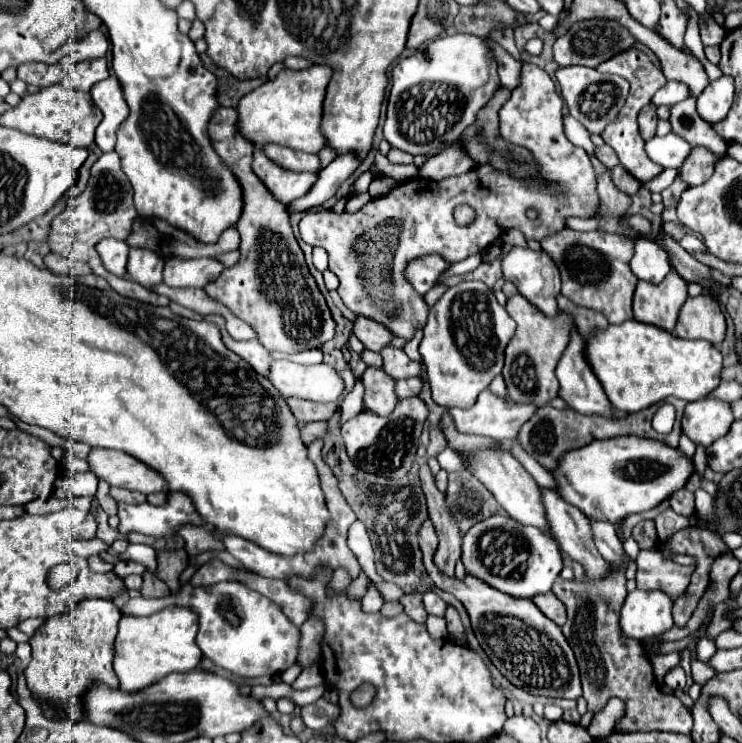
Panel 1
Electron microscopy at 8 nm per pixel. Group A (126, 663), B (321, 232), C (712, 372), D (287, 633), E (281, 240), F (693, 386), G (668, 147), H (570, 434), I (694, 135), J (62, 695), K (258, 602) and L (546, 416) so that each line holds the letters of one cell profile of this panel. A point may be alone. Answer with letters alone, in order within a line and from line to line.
A
B
C F
D K
E
G
H L
I
J

